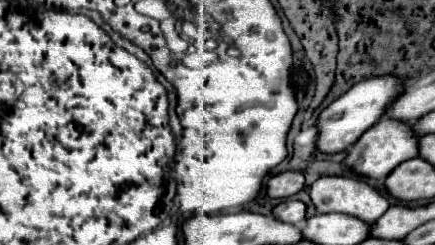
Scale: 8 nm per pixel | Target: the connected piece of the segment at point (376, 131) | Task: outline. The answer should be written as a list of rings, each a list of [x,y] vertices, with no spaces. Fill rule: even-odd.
[[[381,118],[375,126],[369,128],[369,132],[363,132],[363,136],[351,146],[351,150],[347,152],[347,156],[343,158],[341,164],[359,176],[381,180],[381,178],[387,178],[389,172],[393,168],[397,168],[401,162],[417,156],[417,142],[419,142],[419,138],[411,132],[409,122]]]

